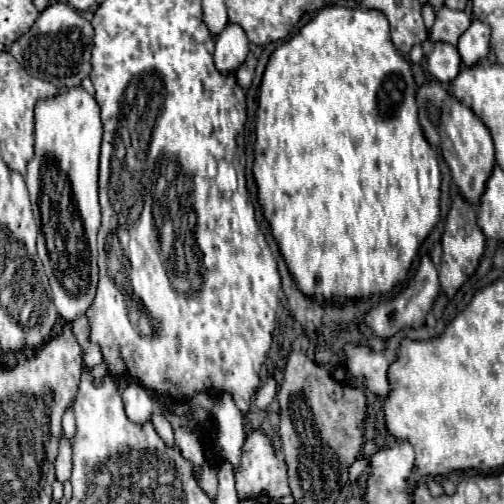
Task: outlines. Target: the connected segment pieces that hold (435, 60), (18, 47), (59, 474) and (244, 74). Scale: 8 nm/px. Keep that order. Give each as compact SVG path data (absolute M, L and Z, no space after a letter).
M442 41L434 43L434 47L428 55L430 73L442 83L450 83L458 75L458 67L460 67L458 49L452 47L450 43L442 43Z
M52 3L38 15L30 31L14 41L10 53L28 75L48 81L58 89L68 89L80 85L80 81L90 73L92 35L90 21L86 21L76 9L66 3Z
M64 437L60 441L60 449L58 449L58 457L56 457L54 465L56 465L56 479L60 483L66 483L72 473L72 447L70 447L68 439L64 439Z
M242 65L242 67L236 71L236 81L238 81L238 85L240 85L242 89L248 89L248 87L250 87L252 77L254 77L254 69L250 69L250 67L246 67L246 65Z

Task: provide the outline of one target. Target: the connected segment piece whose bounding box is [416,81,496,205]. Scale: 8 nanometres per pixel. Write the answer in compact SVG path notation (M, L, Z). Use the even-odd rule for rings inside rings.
M438 81L422 85L416 93L416 103L418 103L420 123L422 123L426 139L432 145L440 147L440 151L452 171L452 179L456 181L456 185L460 187L464 197L472 205L480 205L482 193L486 189L486 181L490 179L490 173L496 165L494 141L492 141L488 127L466 105L462 105L456 97L446 93Z

